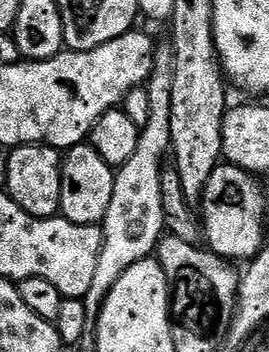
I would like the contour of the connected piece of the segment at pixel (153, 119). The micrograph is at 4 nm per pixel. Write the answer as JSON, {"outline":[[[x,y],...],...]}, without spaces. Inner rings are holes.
{"outline":[[[160,46],[156,49],[156,57],[152,63],[152,75],[146,85],[150,98],[150,114],[146,118],[146,126],[140,130],[138,146],[134,155],[122,167],[115,169],[116,181],[114,194],[110,198],[110,206],[106,209],[106,218],[102,225],[104,237],[102,250],[98,254],[98,266],[94,270],[94,282],[84,295],[86,318],[96,321],[102,306],[106,302],[106,294],[138,262],[149,259],[160,247],[166,229],[162,218],[162,172],[166,167],[166,153],[171,149],[170,138],[170,94],[174,82],[174,58],[172,49]]]}

